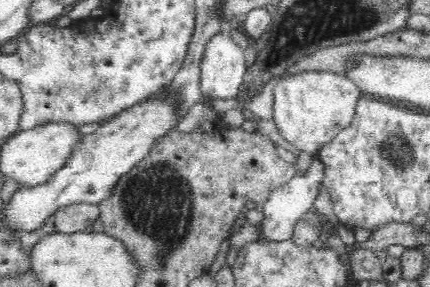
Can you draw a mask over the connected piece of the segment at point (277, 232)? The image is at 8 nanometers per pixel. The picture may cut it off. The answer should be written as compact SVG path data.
M318 152L311 154L311 164L305 172L293 172L287 180L287 184L282 184L277 190L274 190L265 202L262 208L264 219L262 227L264 236L268 240L287 240L291 239L293 228L299 218L309 210L313 209L313 202L324 185L326 177L326 164L320 159Z

